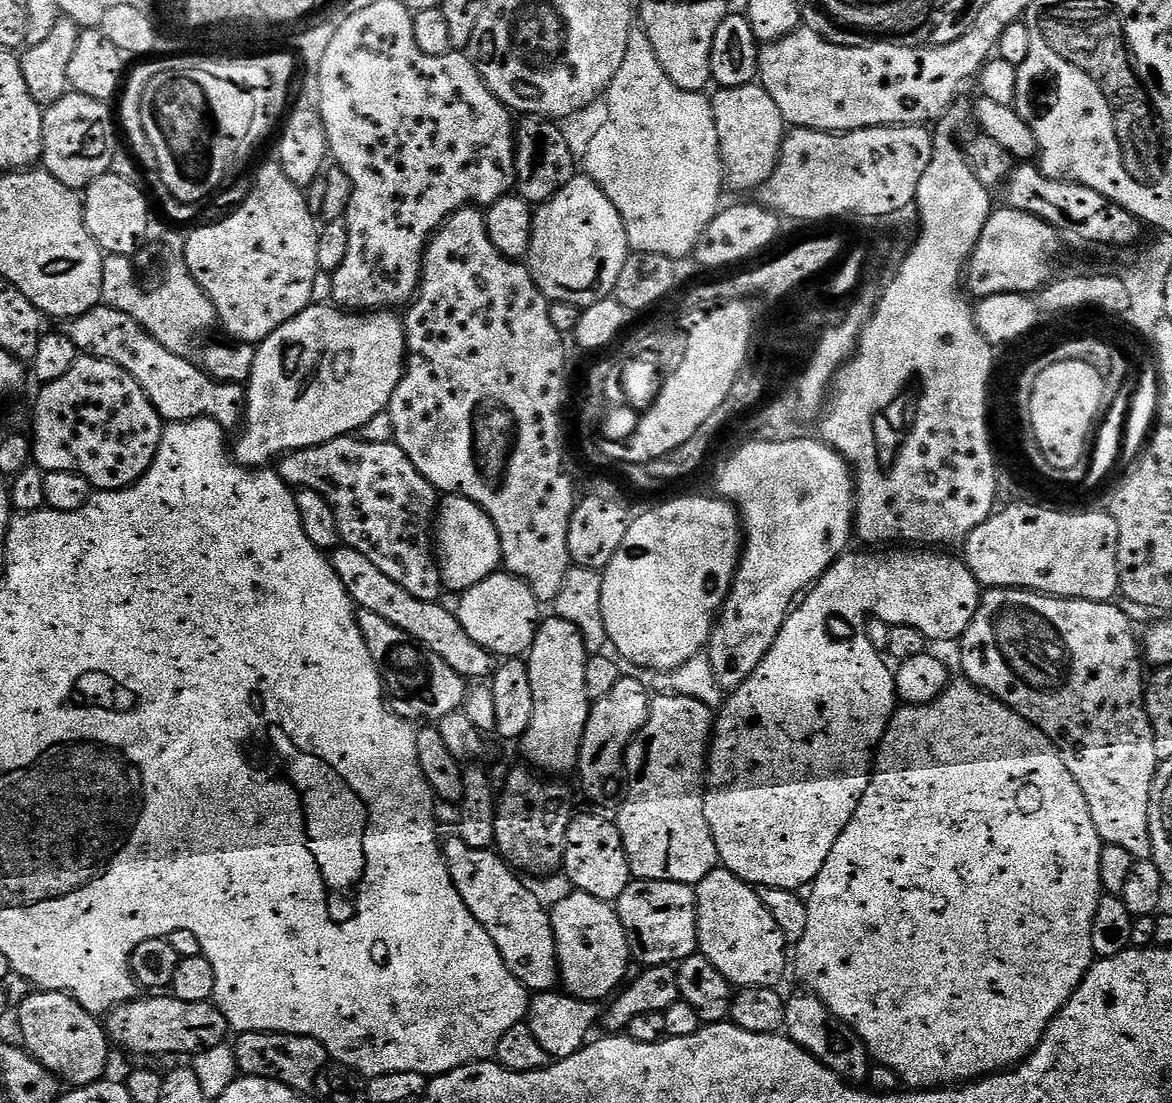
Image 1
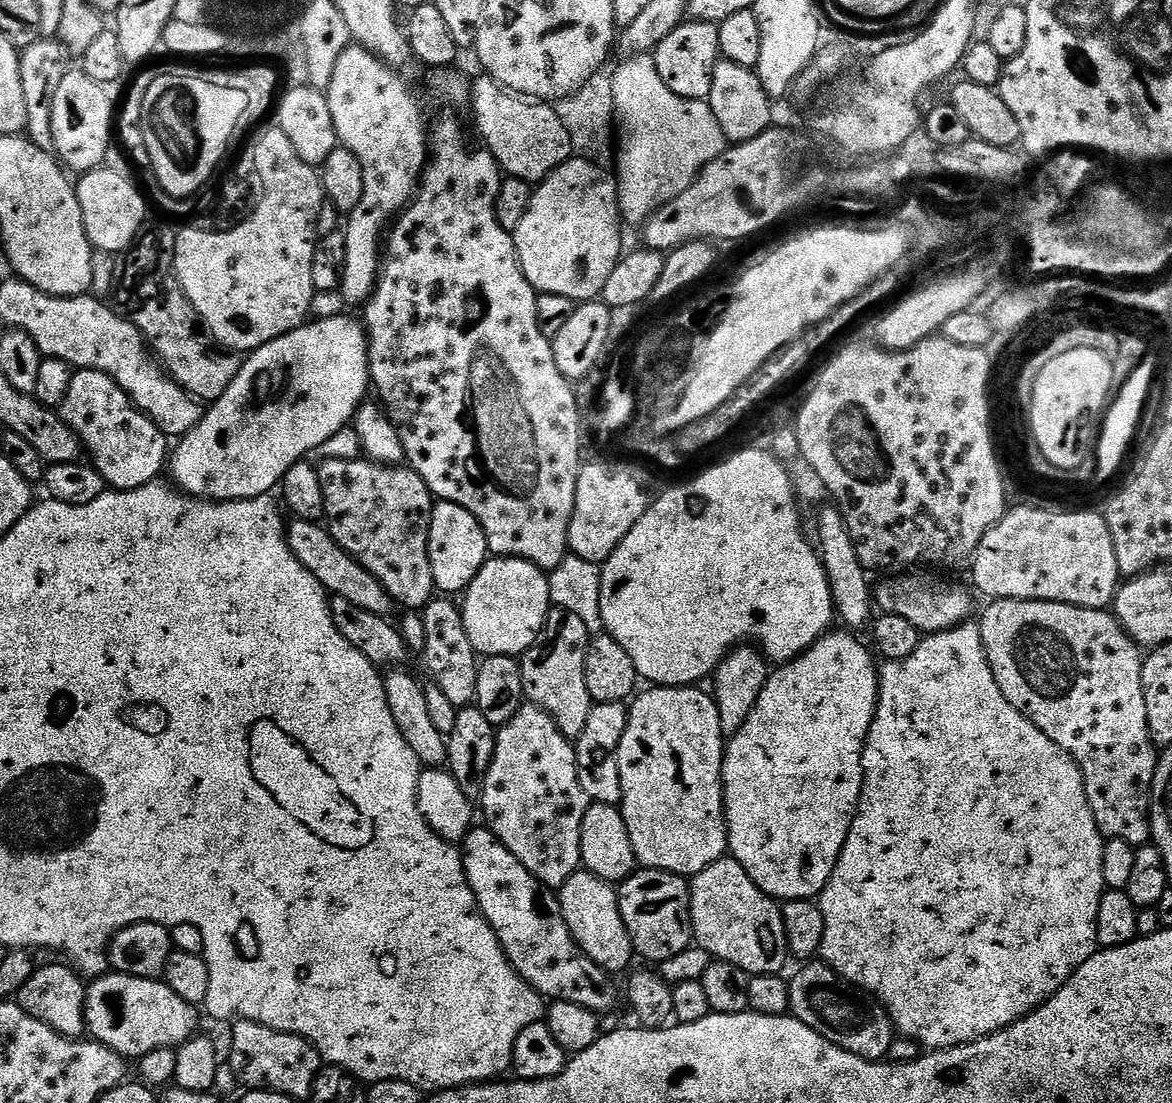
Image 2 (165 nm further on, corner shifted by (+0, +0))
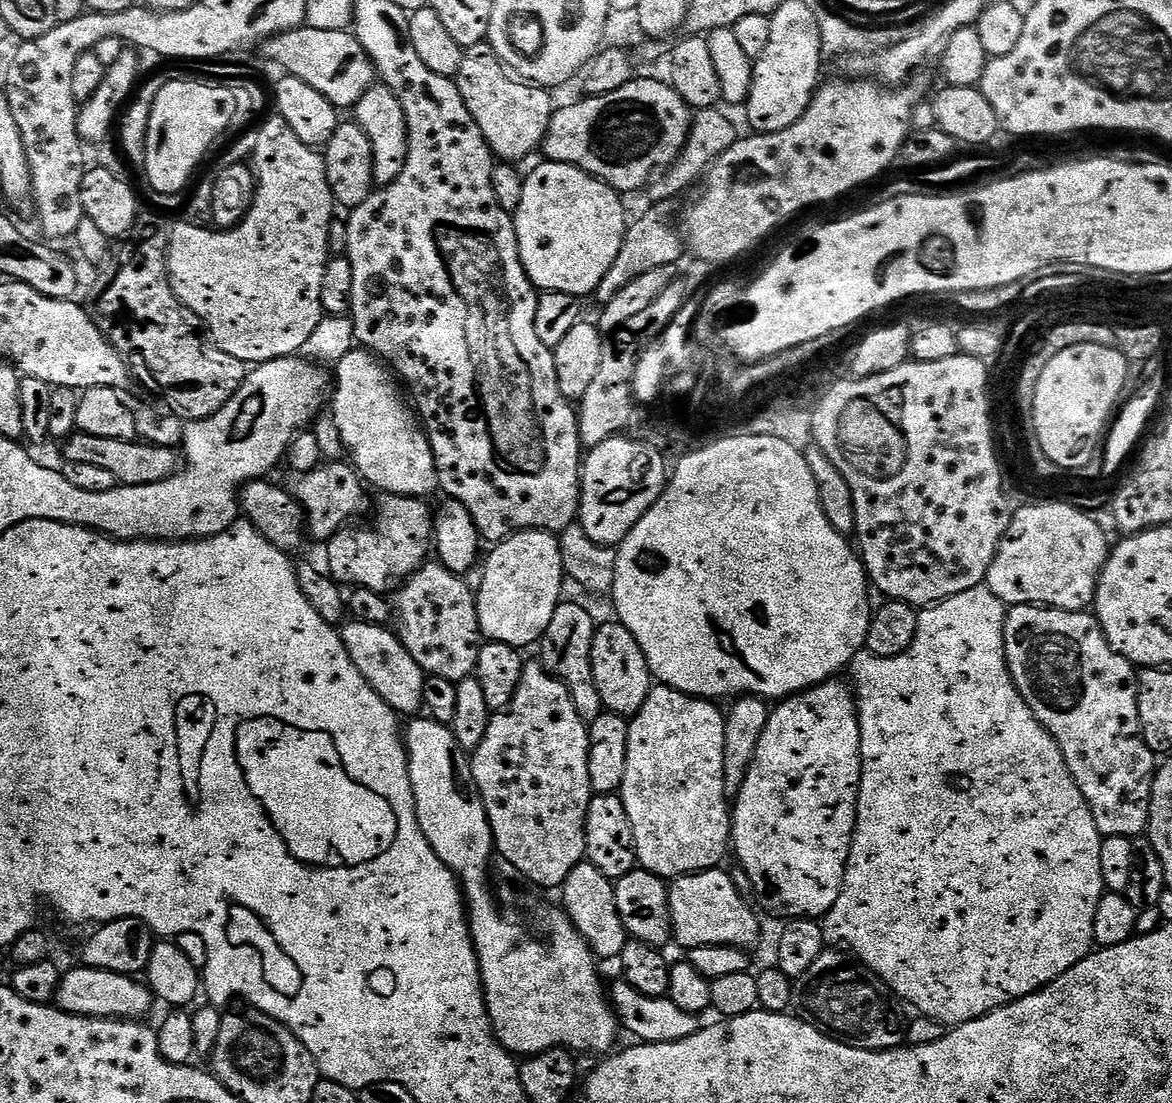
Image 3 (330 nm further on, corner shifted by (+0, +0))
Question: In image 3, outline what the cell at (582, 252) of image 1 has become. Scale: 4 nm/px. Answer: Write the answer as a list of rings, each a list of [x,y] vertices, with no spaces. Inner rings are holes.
[[[540,162],[532,173],[524,176],[522,202],[514,214],[514,223],[520,261],[537,289],[581,298],[591,297],[595,293],[602,278],[606,278],[606,270],[610,270],[614,258],[618,258],[624,232],[630,223],[629,217],[624,217],[624,204],[620,200],[623,200],[621,193],[615,188],[569,164]]]

